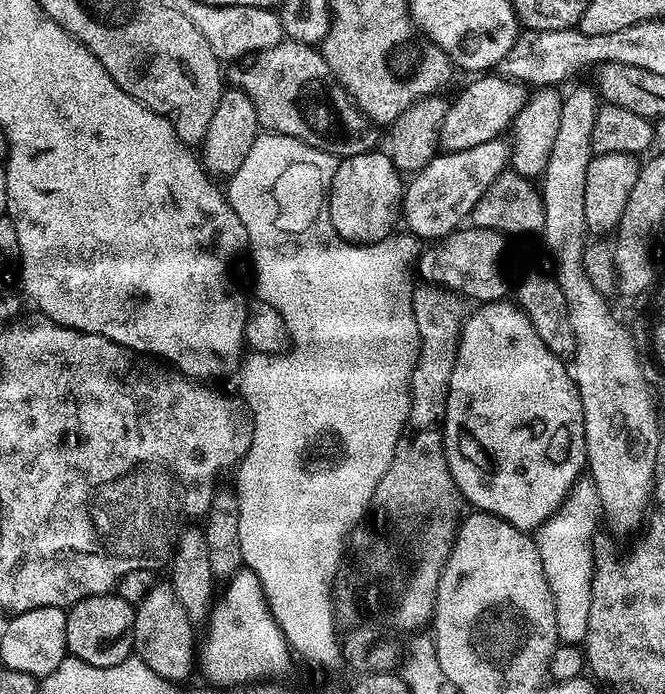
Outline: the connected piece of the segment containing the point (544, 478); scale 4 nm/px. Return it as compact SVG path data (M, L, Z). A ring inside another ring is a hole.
M484 302L479 305L480 308L476 313L469 315L464 321L464 329L460 335L460 345L456 351L456 361L454 362L454 374L450 374L450 394L448 395L448 401L446 402L446 418L444 419L444 449L446 450L446 458L448 459L448 465L450 466L450 474L454 478L454 482L458 486L461 497L465 501L468 500L472 503L473 509L481 512L489 512L494 514L498 518L502 518L506 522L510 522L515 528L523 528L525 530L534 530L540 526L559 507L561 501L568 496L569 489L572 485L580 479L582 473L585 471L588 455L586 454L586 438L584 437L584 415L582 414L582 402L580 401L580 395L576 389L576 383L572 380L572 373L569 365L565 361L559 360L557 356L546 346L546 342L542 342L542 338L538 338L538 330L534 330L534 326L530 322L530 318L525 314L521 308L515 303L504 304L505 302Z

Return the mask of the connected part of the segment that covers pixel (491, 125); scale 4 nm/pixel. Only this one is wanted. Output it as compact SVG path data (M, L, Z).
M484 74L473 80L476 80L473 84L466 85L456 97L451 97L441 120L438 144L445 152L470 150L470 146L482 146L482 142L497 139L500 132L507 131L511 120L524 105L525 85L515 80L499 74Z

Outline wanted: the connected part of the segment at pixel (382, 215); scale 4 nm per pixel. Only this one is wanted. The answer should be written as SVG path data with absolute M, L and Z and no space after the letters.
M376 151L343 157L337 163L332 185L328 188L330 222L336 233L349 244L373 244L387 240L397 231L402 216L405 181L387 151Z

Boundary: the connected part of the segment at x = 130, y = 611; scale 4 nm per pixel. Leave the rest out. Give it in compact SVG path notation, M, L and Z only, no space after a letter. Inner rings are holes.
M115 594L82 598L67 609L66 646L69 656L77 656L90 666L118 666L133 655L132 631L136 610L126 598Z

